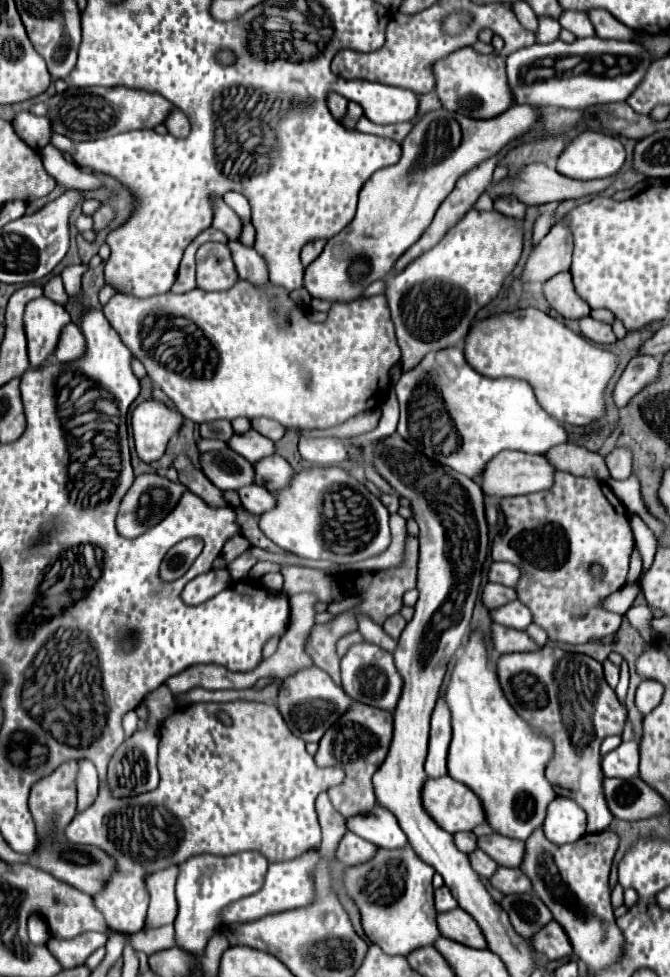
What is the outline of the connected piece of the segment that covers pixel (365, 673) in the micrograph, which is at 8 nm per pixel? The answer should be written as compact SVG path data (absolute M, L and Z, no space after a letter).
M364 641L360 645L352 645L348 653L342 657L342 689L354 701L360 701L378 709L394 711L402 693L402 677L396 671L394 659L390 653L386 653L378 645Z

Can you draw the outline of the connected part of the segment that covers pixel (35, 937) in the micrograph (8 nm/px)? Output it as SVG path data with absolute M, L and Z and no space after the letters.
M30 917L28 919L28 933L30 933L30 941L36 943L36 945L44 945L50 937L46 921L40 919L40 917Z

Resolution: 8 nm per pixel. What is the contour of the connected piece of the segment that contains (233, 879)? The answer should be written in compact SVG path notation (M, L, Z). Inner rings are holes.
M238 853L232 857L198 855L184 861L180 865L180 875L176 883L176 899L178 899L178 917L174 921L176 947L188 949L188 953L202 953L212 933L216 933L220 927L222 909L242 897L260 891L266 869L268 861L260 853Z

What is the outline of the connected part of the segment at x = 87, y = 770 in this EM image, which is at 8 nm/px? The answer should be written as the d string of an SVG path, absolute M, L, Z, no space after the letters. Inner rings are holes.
M80 761L80 773L76 779L77 811L88 809L98 795L98 775L96 767L90 761Z

